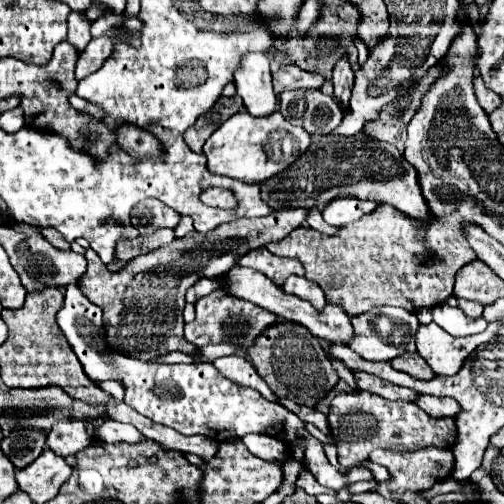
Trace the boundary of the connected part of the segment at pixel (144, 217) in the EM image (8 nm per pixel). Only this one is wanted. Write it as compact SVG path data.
M145 199L131 211L131 223L137 227L139 235L151 235L165 227L175 229L179 223L179 213L159 203L157 199Z

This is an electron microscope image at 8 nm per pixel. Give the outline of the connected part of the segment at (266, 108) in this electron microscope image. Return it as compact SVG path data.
M247 53L243 55L237 71L235 71L235 89L243 99L245 109L255 115L271 115L277 111L277 97L271 85L269 57L265 53Z

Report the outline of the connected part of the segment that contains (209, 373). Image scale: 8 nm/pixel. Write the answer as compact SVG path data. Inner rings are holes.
M71 283L71 287L65 289L65 305L57 315L57 325L61 327L63 335L67 337L75 355L79 357L85 375L93 383L99 385L101 381L109 379L123 383L123 401L129 407L133 407L135 411L139 411L155 423L179 431L181 435L205 435L213 441L227 441L233 437L241 439L247 433L277 431L277 427L281 427L281 431L307 433L303 425L297 425L297 421L301 421L297 415L273 401L263 399L259 391L229 381L213 367L213 363L169 365L159 361L141 361L111 351L111 347L105 341L101 309L87 301L79 285L75 283Z

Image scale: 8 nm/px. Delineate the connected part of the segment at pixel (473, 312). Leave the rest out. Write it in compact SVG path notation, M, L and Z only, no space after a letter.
M459 299L459 309L461 309L467 317L471 317L471 319L481 317L481 313L483 313L483 307L479 307L479 303L467 303L465 299Z

